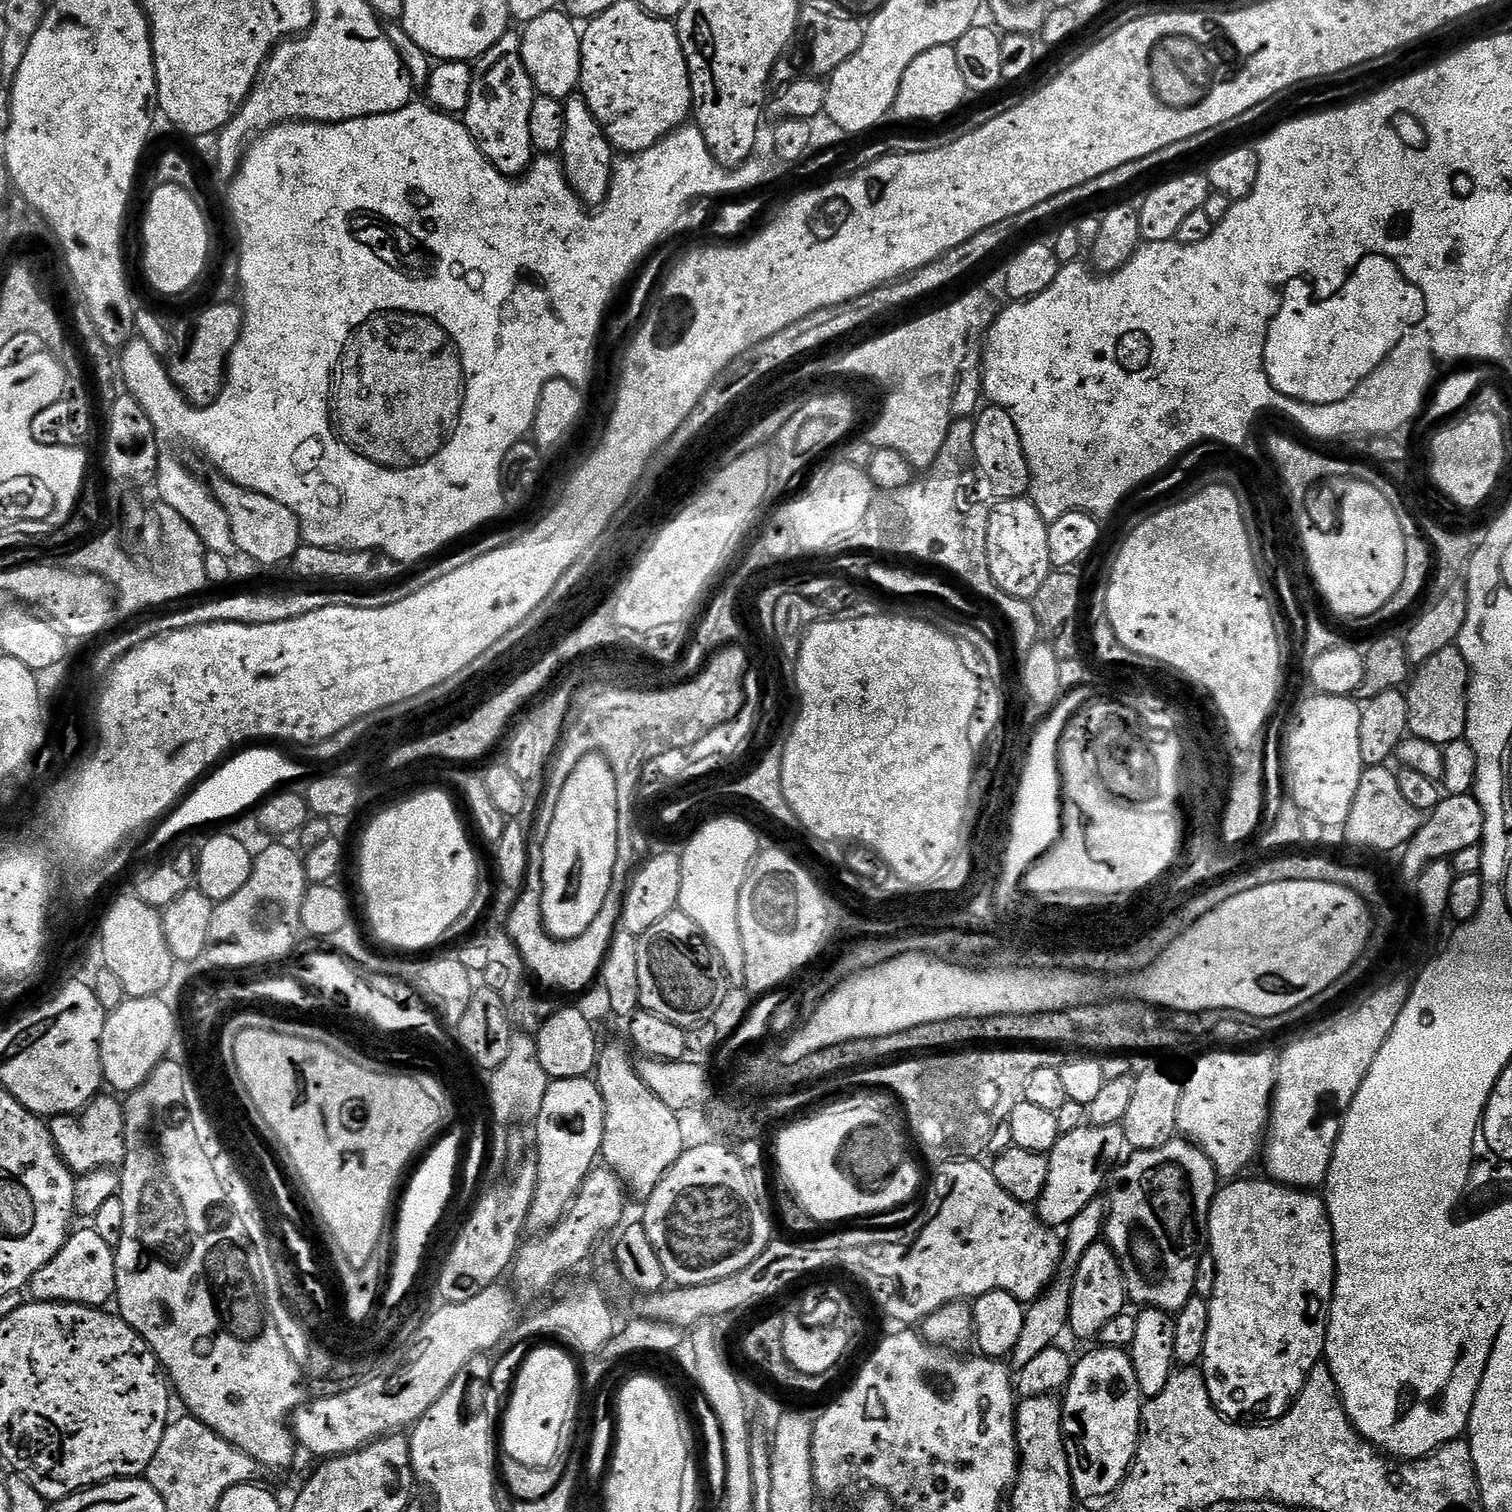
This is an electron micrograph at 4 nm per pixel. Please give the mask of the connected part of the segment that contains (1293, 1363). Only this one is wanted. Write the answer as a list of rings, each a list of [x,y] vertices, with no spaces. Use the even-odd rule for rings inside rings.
[[[1237,1178],[1225,1183],[1212,1199],[1212,1209],[1208,1215],[1208,1231],[1206,1244],[1214,1258],[1216,1267],[1216,1281],[1214,1294],[1208,1300],[1210,1310],[1210,1326],[1206,1330],[1206,1346],[1202,1371],[1206,1390],[1212,1399],[1212,1405],[1225,1418],[1244,1418],[1240,1416],[1264,1416],[1265,1421],[1279,1420],[1289,1408],[1292,1401],[1304,1389],[1304,1383],[1312,1373],[1312,1367],[1321,1363],[1324,1355],[1324,1343],[1328,1340],[1328,1315],[1332,1309],[1332,1291],[1336,1285],[1336,1243],[1332,1237],[1332,1223],[1328,1217],[1328,1205],[1323,1199],[1316,1197],[1312,1190],[1290,1188],[1275,1183],[1267,1178],[1248,1180]]]

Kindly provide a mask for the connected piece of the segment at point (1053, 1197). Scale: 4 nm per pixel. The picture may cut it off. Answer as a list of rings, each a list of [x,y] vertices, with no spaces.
[[[1120,1124],[1097,1128],[1082,1126],[1060,1135],[1052,1151],[1047,1153],[1046,1186],[1038,1201],[1040,1223],[1067,1226],[1091,1200],[1097,1199],[1105,1191],[1108,1164],[1115,1165],[1121,1159],[1120,1151],[1125,1151],[1125,1148],[1124,1129]]]

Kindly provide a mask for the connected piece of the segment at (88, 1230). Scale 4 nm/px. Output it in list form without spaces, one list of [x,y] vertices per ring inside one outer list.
[[[92,1226],[77,1227],[58,1254],[32,1275],[27,1291],[42,1304],[84,1304],[103,1309],[116,1295],[116,1253]]]

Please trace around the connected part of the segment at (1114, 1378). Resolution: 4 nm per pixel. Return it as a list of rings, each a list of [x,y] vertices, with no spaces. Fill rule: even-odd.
[[[1096,1346],[1093,1352],[1086,1353],[1081,1360],[1077,1359],[1072,1366],[1072,1377],[1068,1379],[1068,1386],[1062,1393],[1062,1411],[1064,1449],[1068,1455],[1073,1493],[1084,1500],[1103,1501],[1111,1497],[1128,1475],[1140,1446],[1142,1397],[1131,1355],[1122,1348]]]

